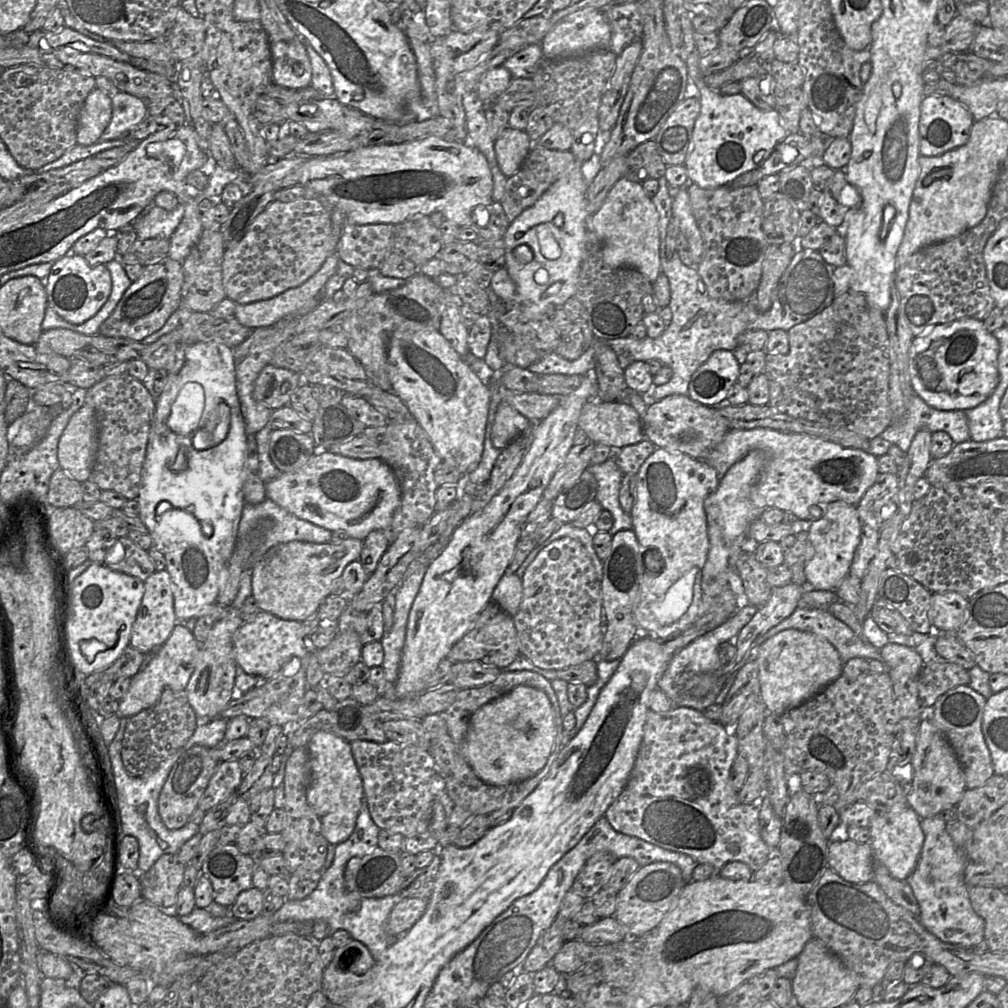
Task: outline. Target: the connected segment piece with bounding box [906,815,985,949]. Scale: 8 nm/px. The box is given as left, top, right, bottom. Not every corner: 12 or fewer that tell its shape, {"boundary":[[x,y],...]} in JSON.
{"boundary":[[937,815],[906,879],[918,920],[941,941],[984,939],[964,880],[969,862]]}

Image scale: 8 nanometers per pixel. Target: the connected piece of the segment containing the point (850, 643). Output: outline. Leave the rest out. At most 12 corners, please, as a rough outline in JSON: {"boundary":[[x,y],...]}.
{"boundary":[[797,607],[759,636],[750,650],[786,629],[827,639],[843,665],[851,658],[882,661],[880,650],[828,609]]}

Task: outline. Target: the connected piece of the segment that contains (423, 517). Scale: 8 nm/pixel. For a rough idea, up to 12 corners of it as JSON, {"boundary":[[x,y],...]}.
{"boundary":[[415,419],[388,422],[380,459],[400,504],[390,544],[434,515],[442,459]]}

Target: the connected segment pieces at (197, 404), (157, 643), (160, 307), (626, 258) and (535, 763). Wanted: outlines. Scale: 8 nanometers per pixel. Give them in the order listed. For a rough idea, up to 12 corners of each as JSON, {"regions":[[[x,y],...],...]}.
{"regions":[[[204,388],[180,390],[167,420],[179,435],[193,436],[204,412]],[[155,571],[130,646],[154,653],[176,623],[170,575]],[[182,263],[144,267],[99,334],[141,342],[181,306]],[[622,177],[588,230],[607,265],[662,272],[656,207]],[[518,685],[471,716],[460,753],[483,782],[543,769],[556,723]]]}

